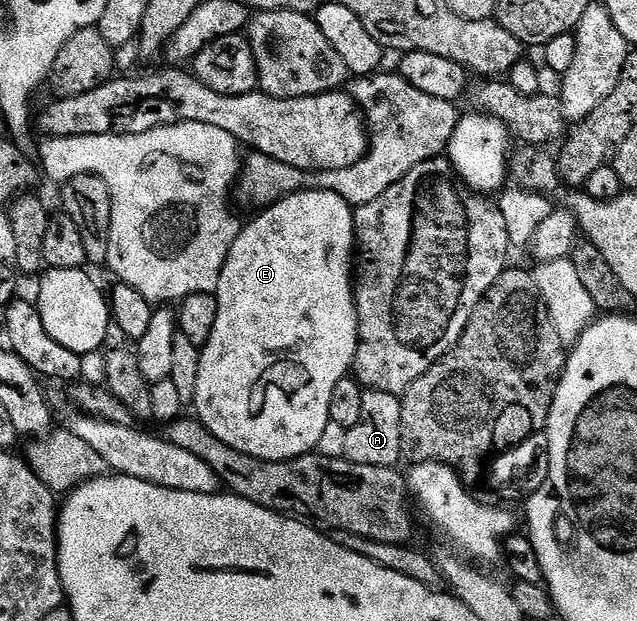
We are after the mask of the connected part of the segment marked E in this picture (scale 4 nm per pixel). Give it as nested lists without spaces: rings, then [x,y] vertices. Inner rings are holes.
[[[302,189],[299,193],[288,195],[284,199],[280,199],[274,205],[267,205],[261,210],[262,213],[255,221],[250,221],[241,226],[238,231],[238,237],[232,243],[232,251],[228,251],[228,259],[224,263],[224,267],[220,271],[220,283],[216,290],[218,299],[218,310],[216,311],[216,327],[212,327],[212,339],[208,339],[206,345],[201,346],[202,358],[200,359],[200,375],[196,379],[196,395],[192,406],[193,412],[196,414],[197,420],[201,421],[204,427],[208,427],[208,431],[212,431],[212,435],[216,435],[216,439],[220,439],[220,443],[228,443],[228,447],[232,447],[236,451],[244,451],[244,455],[252,455],[256,459],[264,459],[265,461],[290,461],[293,457],[302,457],[308,452],[317,450],[320,443],[320,435],[324,435],[324,427],[328,427],[330,422],[330,408],[332,407],[332,391],[336,388],[336,383],[340,383],[340,379],[344,379],[353,370],[354,356],[358,350],[358,312],[356,311],[356,303],[354,302],[354,279],[352,274],[356,269],[356,242],[354,240],[354,209],[342,198],[338,193],[333,193],[330,189]]]

